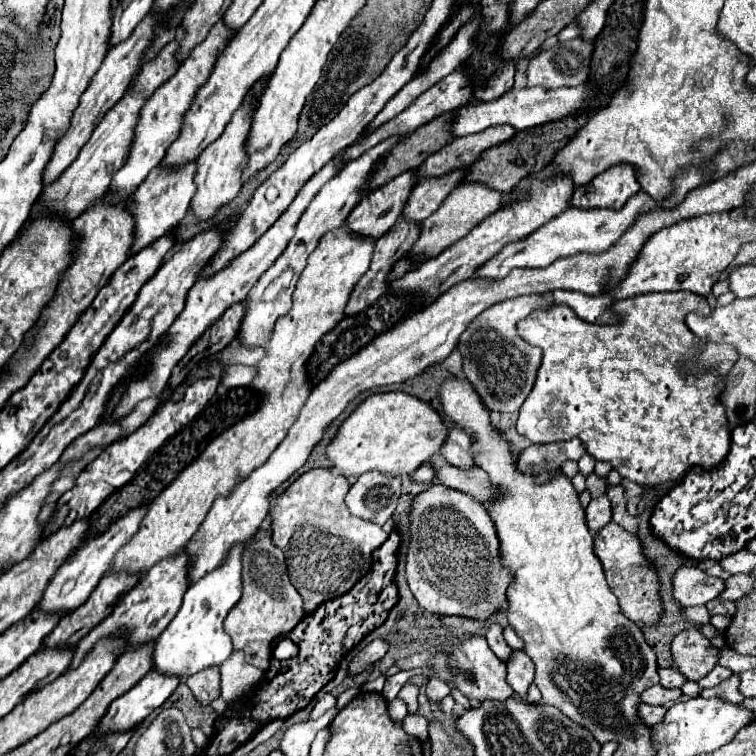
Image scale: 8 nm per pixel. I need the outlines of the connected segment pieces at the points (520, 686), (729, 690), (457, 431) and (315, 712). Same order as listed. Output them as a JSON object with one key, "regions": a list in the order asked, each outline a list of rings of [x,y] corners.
{"regions":[[[[513,652],[511,660],[507,664],[507,670],[509,670],[509,676],[507,676],[509,686],[513,688],[513,692],[517,696],[525,698],[529,692],[529,686],[533,684],[533,678],[535,678],[531,658],[527,658],[525,652]]],[[[733,674],[731,678],[727,678],[723,684],[717,684],[713,688],[705,688],[701,690],[701,696],[703,698],[721,698],[725,702],[731,702],[731,704],[741,704],[743,702],[743,694],[739,692],[739,676]]],[[[453,428],[453,430],[449,432],[449,438],[445,440],[445,444],[443,444],[443,448],[441,448],[441,454],[443,454],[443,458],[445,458],[451,466],[471,468],[471,466],[475,466],[471,446],[473,446],[471,434],[465,432],[465,430],[461,430],[461,428]]],[[[331,694],[321,696],[321,698],[315,702],[313,710],[311,710],[311,718],[319,718],[319,716],[321,716],[321,714],[325,714],[329,708],[333,708],[333,706],[335,706],[335,702],[337,702],[337,698],[335,698],[335,696],[331,696]]]]}

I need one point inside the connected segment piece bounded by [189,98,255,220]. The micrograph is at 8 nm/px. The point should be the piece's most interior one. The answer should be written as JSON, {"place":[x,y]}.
{"place":[218,177]}

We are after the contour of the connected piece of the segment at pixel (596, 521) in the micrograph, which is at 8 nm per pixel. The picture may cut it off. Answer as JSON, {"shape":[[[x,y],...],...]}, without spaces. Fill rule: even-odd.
{"shape":[[[603,494],[599,498],[593,498],[585,510],[585,518],[587,518],[587,526],[591,530],[591,534],[597,534],[603,526],[607,526],[611,522],[611,502],[609,498]]]}

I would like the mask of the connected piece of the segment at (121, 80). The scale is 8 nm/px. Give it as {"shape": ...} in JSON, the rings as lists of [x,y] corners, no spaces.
{"shape":[[[147,14],[145,20],[139,22],[139,26],[133,30],[133,34],[131,34],[125,42],[113,46],[113,48],[107,52],[101,68],[99,68],[97,74],[91,78],[89,88],[83,92],[83,96],[81,96],[81,100],[79,100],[79,106],[77,106],[75,112],[73,112],[69,130],[67,130],[67,132],[63,134],[63,138],[59,138],[59,142],[55,144],[53,156],[51,156],[51,160],[47,162],[47,166],[45,166],[45,170],[43,170],[43,184],[45,184],[45,186],[51,184],[51,182],[55,182],[55,180],[61,176],[61,172],[79,156],[81,148],[83,148],[85,142],[91,138],[91,132],[93,132],[95,126],[101,122],[101,118],[107,114],[107,110],[111,110],[111,106],[115,106],[115,102],[119,102],[119,98],[123,98],[125,90],[127,90],[129,84],[131,84],[133,74],[139,70],[143,52],[147,50],[151,38],[155,36],[155,32],[153,32],[155,22],[157,22],[157,18],[155,18],[153,14]]]}

